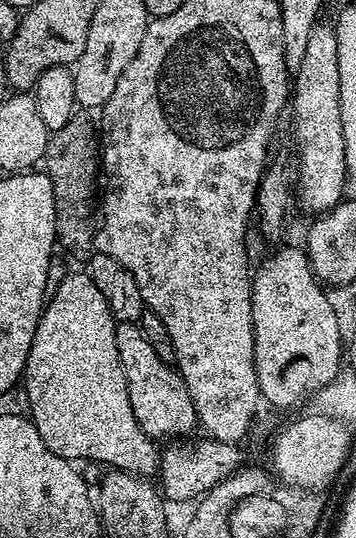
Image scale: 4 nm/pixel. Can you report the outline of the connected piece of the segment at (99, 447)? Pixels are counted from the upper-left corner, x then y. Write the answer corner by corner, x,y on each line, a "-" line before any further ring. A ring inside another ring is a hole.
89,274
66,275
59,281
58,288
55,291
53,288
45,300
42,315
38,319
38,328
32,337
32,345
26,358
24,384
26,383
26,399
30,402
28,417
36,425
36,433
40,433
40,441
44,441
44,445
48,445
48,449
52,453
56,453
56,457
71,461
96,462
110,469
127,471
129,475
154,477
158,475
160,451
159,448
154,448
157,447
155,440
151,439
149,435
145,435
140,429
140,425
132,411
132,401
128,401
128,385
124,381
124,369
120,365
120,353
116,353
115,326
116,320
108,309
108,301
104,301
104,293
100,293
100,289
96,289
96,281
92,281

